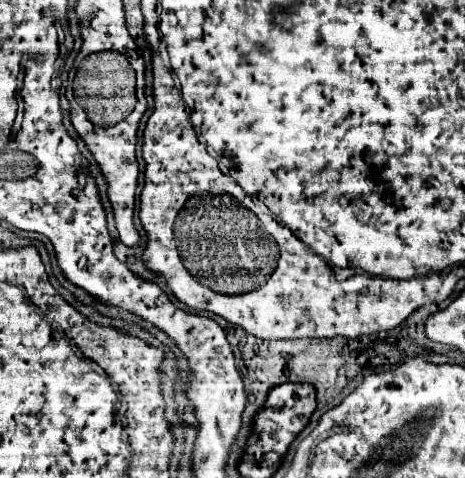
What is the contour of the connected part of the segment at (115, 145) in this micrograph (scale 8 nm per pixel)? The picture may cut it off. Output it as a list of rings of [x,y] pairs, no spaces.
[[[67,91],[67,99],[71,99],[71,123],[77,129],[77,133],[81,135],[81,139],[87,143],[89,151],[93,153],[95,161],[101,167],[101,173],[107,177],[109,183],[109,201],[115,213],[115,221],[117,221],[117,231],[119,231],[119,239],[121,243],[135,247],[139,245],[141,237],[135,229],[133,223],[133,209],[135,209],[135,189],[137,189],[137,175],[139,175],[139,167],[137,167],[137,157],[135,157],[135,147],[137,147],[137,129],[139,129],[139,121],[147,109],[147,101],[145,95],[139,93],[137,95],[137,105],[133,109],[131,115],[127,115],[121,123],[113,125],[113,127],[99,127],[95,123],[91,123],[83,111],[83,107],[75,101],[73,91]]]

